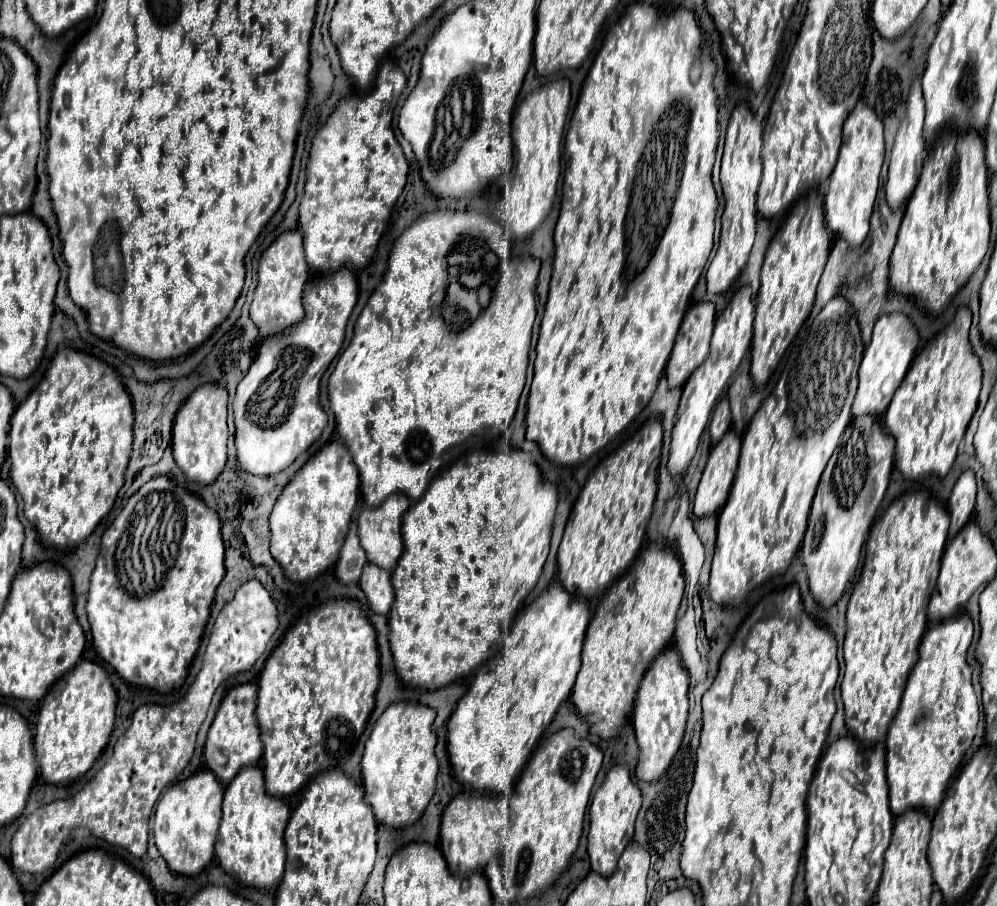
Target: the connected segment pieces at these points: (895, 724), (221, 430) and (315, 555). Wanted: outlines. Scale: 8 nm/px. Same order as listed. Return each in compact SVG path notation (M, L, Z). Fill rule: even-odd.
M969 614L951 616L931 626L919 646L919 662L915 664L899 710L887 732L887 782L891 812L899 816L907 808L937 808L945 796L947 784L961 764L963 754L971 746L979 722L979 704L971 686L971 666L967 664L967 650L973 640L973 622Z
M211 382L197 388L177 410L173 422L173 458L181 472L201 484L211 484L227 462L227 388Z
M339 440L325 444L283 488L273 506L269 528L271 554L289 580L303 582L317 578L337 562L351 514L357 504L357 490L359 472L355 470L351 452Z

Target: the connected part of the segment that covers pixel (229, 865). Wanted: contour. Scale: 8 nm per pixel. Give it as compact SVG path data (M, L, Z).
M245 766L227 784L223 798L223 816L215 842L215 856L221 868L253 888L275 888L285 870L283 830L289 822L289 806L275 796L269 796L263 786L263 770Z

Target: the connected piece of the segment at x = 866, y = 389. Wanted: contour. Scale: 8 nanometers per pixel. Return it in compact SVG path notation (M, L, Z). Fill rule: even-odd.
M893 312L893 314L885 314L877 318L871 344L867 346L859 366L859 388L857 388L853 410L851 410L853 416L863 416L863 414L879 416L887 410L893 398L893 392L899 388L903 376L907 374L911 360L915 356L915 348L919 344L919 340L909 336L913 334L911 330L913 330L911 320L903 316L901 312Z

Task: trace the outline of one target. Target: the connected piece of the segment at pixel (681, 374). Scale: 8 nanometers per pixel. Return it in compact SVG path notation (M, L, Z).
M711 302L693 304L685 312L673 352L665 368L669 388L683 386L689 374L697 366L701 366L701 362L709 352L713 322L715 322L715 306Z

